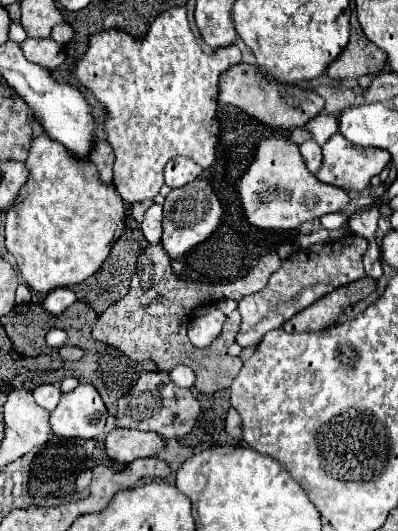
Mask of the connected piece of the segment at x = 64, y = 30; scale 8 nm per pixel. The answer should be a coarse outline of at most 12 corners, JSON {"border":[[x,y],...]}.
{"border":[[59,24],[51,30],[51,38],[67,44],[73,36],[69,24]]}

